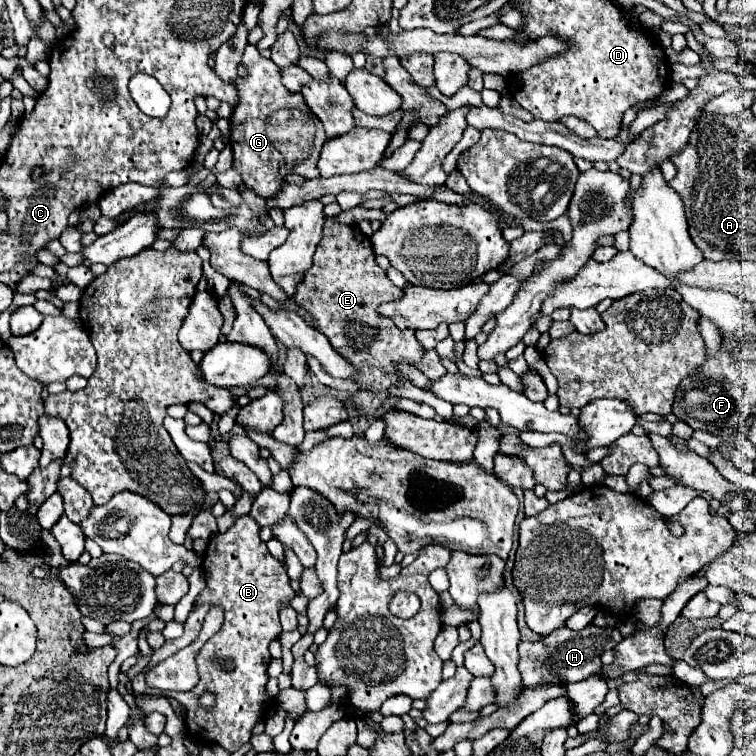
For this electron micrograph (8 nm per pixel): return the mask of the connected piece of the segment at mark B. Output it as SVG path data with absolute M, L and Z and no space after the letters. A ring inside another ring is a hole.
M244 515L226 533L214 535L208 541L208 549L202 563L206 587L194 601L194 607L184 625L184 635L172 641L166 641L160 649L156 649L152 653L150 665L144 669L146 673L148 669L158 665L166 657L174 655L180 647L186 647L188 643L192 643L201 631L208 609L214 605L220 605L226 615L224 625L214 635L214 639L210 639L200 649L196 657L200 683L188 693L168 695L162 691L162 695L176 699L186 709L186 729L190 737L198 739L200 743L204 741L216 743L224 747L228 753L234 753L238 747L250 741L252 729L256 727L256 723L260 723L266 717L266 707L272 707L272 701L266 699L266 683L268 683L266 669L270 663L268 645L274 639L278 639L282 631L282 625L278 619L280 605L290 603L292 597L296 595L290 587L286 565L270 557L266 543L260 541L258 533L260 533L260 527L256 525L256 521ZM214 659L230 659L234 661L236 669L228 673L222 667L218 667ZM204 691L210 691L216 695L214 709L204 711L198 705L198 697Z

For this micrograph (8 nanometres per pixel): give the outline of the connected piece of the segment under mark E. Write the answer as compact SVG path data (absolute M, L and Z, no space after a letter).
M326 217L324 221L324 229L322 229L322 241L316 247L314 253L314 265L308 269L304 281L300 283L296 295L292 297L296 303L300 303L318 323L320 331L330 339L332 347L342 355L348 357L348 361L354 365L354 369L358 371L358 383L362 385L362 391L354 395L354 401L358 405L358 409L370 413L376 411L386 399L388 399L388 387L400 381L400 375L396 373L396 363L408 363L408 365L416 365L416 361L422 359L422 347L418 343L418 339L414 337L414 331L406 329L400 331L392 319L386 319L382 315L376 313L378 305L382 301L394 301L402 295L402 291L386 277L384 269L374 261L374 249L370 239L356 227L356 225L346 225L346 223L338 223L330 217Z

